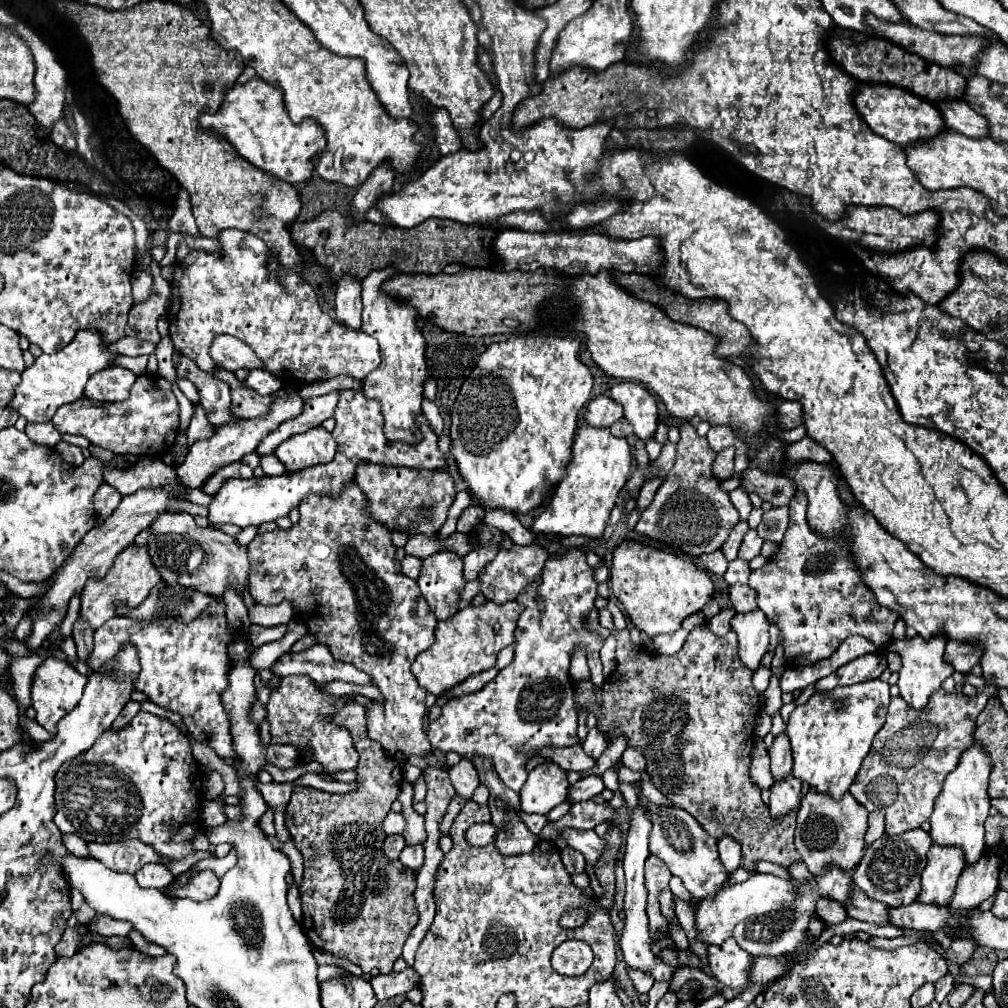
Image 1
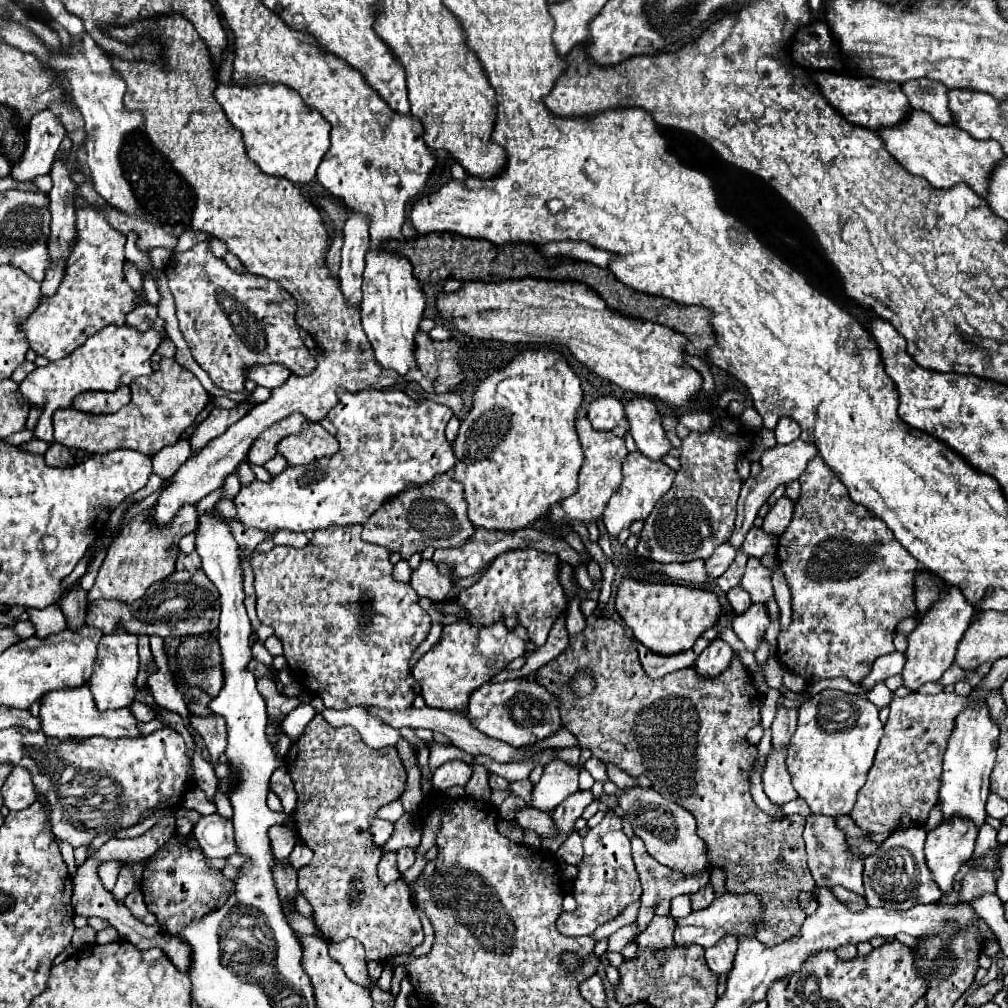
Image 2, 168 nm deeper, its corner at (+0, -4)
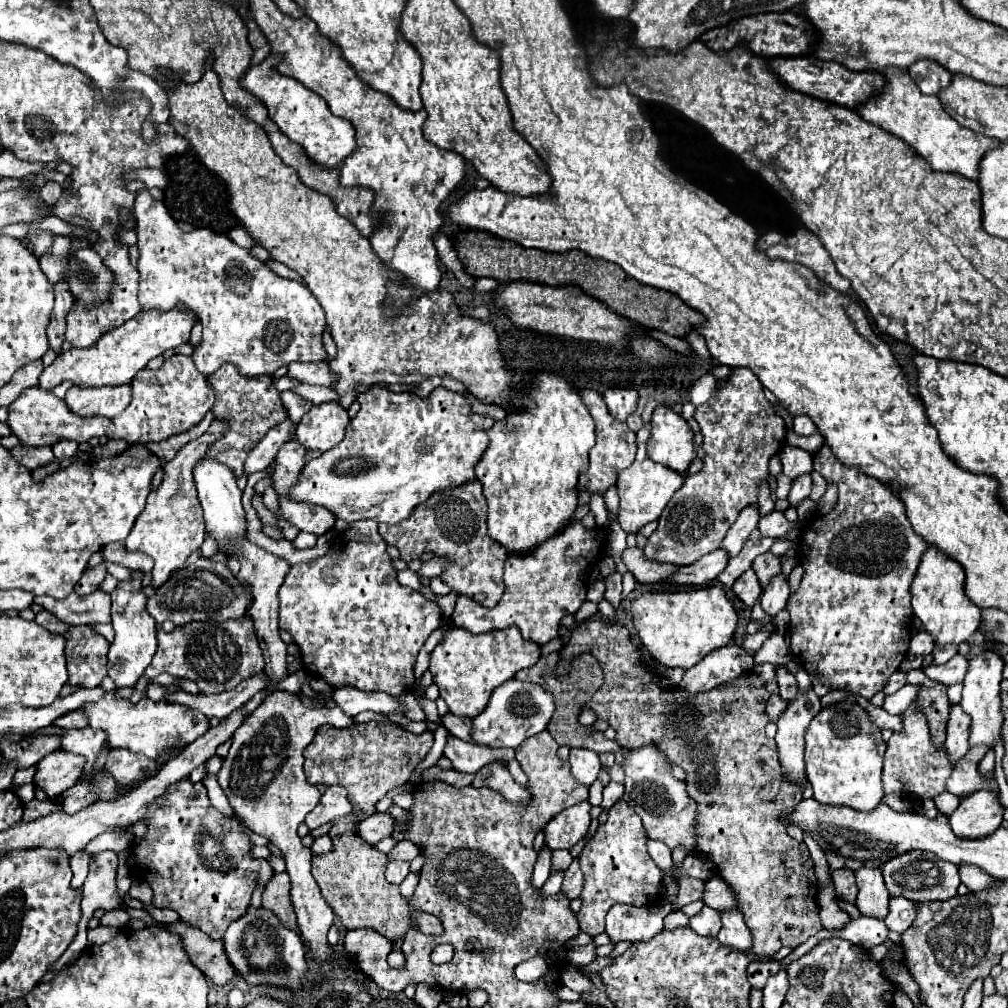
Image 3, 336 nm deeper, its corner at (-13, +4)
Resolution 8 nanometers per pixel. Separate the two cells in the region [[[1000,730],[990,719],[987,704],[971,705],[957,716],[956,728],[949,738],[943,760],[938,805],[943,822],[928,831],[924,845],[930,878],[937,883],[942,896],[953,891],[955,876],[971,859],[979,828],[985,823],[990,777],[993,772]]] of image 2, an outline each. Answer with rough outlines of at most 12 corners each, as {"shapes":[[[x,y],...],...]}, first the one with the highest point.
{"shapes":[[[987,704],[957,716],[943,760],[943,822],[985,823],[1000,730]],[[942,822],[924,845],[930,878],[942,896],[971,859],[979,828]]]}

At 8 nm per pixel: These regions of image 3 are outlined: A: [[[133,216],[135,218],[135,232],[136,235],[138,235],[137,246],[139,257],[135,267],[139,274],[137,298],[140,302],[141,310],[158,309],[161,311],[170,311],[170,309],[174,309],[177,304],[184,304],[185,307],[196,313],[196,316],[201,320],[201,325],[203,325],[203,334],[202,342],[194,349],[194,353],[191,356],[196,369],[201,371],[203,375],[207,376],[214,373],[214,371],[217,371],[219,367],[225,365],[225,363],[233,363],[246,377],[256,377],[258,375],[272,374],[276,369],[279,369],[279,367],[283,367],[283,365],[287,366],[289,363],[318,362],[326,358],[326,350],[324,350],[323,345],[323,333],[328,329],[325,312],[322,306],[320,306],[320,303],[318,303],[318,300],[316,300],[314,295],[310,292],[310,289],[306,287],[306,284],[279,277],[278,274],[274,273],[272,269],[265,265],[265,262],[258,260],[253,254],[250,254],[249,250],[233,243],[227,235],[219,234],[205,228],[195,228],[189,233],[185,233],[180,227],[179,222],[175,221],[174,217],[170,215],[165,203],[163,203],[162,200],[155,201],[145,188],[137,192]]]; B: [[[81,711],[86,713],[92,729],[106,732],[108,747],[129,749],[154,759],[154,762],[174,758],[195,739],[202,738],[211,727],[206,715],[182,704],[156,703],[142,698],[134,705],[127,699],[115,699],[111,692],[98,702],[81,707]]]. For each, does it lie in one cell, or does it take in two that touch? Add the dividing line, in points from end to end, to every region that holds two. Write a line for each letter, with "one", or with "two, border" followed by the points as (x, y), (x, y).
A: one
B: one

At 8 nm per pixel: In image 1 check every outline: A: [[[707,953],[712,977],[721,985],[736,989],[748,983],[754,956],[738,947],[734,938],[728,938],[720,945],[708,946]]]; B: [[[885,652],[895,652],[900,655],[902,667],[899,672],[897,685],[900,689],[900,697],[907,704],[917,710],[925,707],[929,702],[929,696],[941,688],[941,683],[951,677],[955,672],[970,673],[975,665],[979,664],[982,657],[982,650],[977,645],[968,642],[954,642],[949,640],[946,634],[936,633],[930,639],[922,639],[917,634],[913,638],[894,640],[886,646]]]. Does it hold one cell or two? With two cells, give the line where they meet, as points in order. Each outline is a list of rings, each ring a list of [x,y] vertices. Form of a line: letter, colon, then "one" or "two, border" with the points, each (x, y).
A: one
B: two, border (950, 640), (945, 645), (943, 657), (955, 670)

